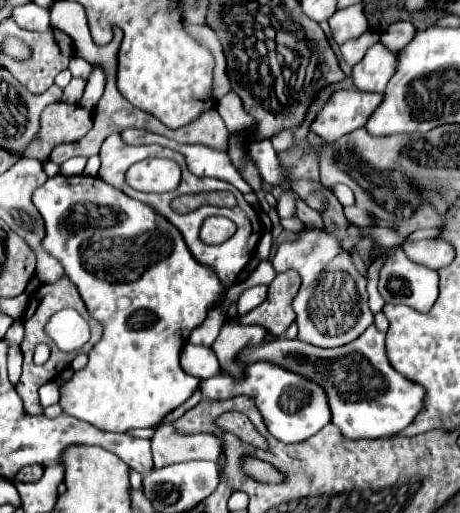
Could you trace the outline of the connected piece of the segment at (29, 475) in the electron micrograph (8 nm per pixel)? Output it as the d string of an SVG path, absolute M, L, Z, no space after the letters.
M24 467L18 471L16 475L16 481L20 483L34 483L42 477L42 467Z

